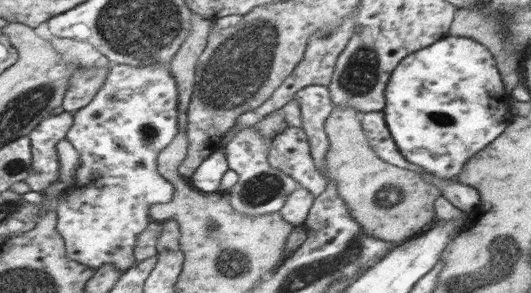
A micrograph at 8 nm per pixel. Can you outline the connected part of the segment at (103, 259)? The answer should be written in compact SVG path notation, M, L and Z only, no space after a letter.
M113 65L101 93L97 93L91 105L75 113L75 125L67 137L77 147L77 151L81 151L83 159L77 185L65 193L65 199L57 207L57 231L61 237L65 237L69 255L73 259L93 269L115 263L123 273L135 265L135 245L139 243L139 235L151 223L149 205L169 203L175 197L173 183L165 181L157 173L155 157L173 141L177 131L177 87L169 69L165 65Z

